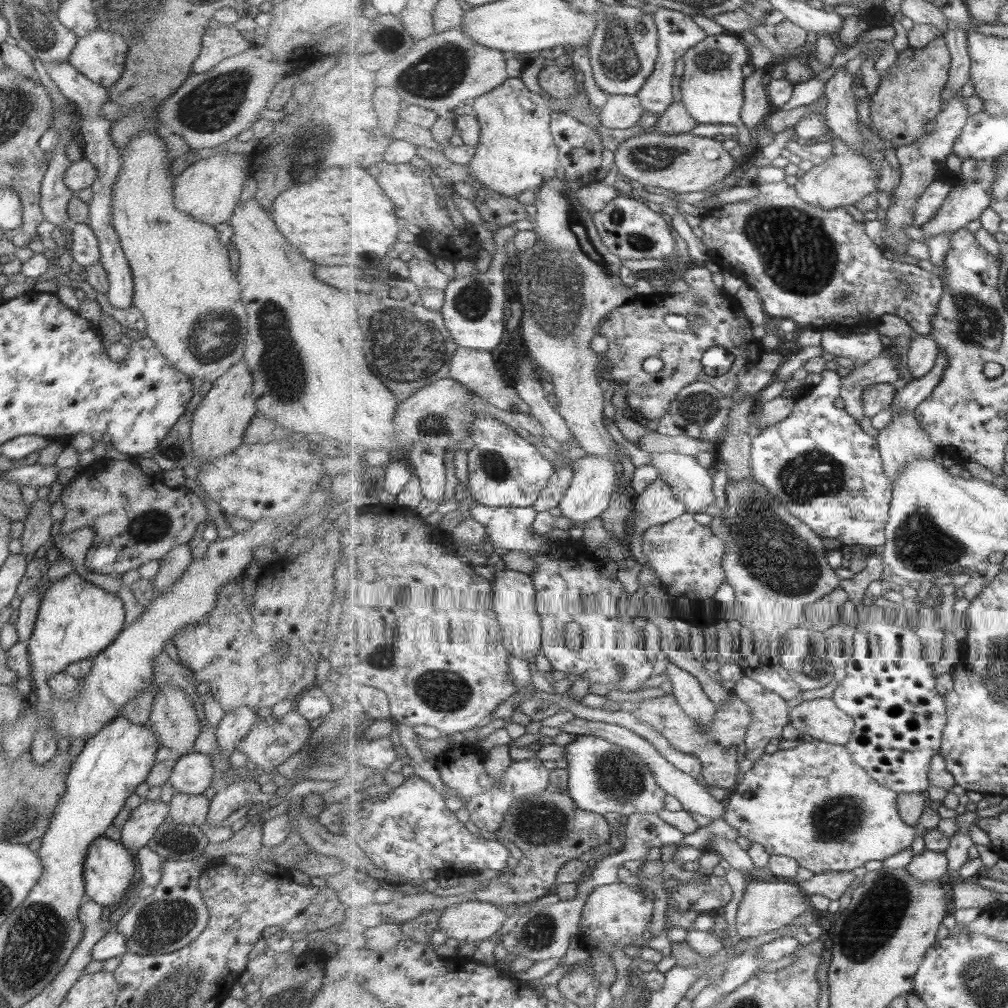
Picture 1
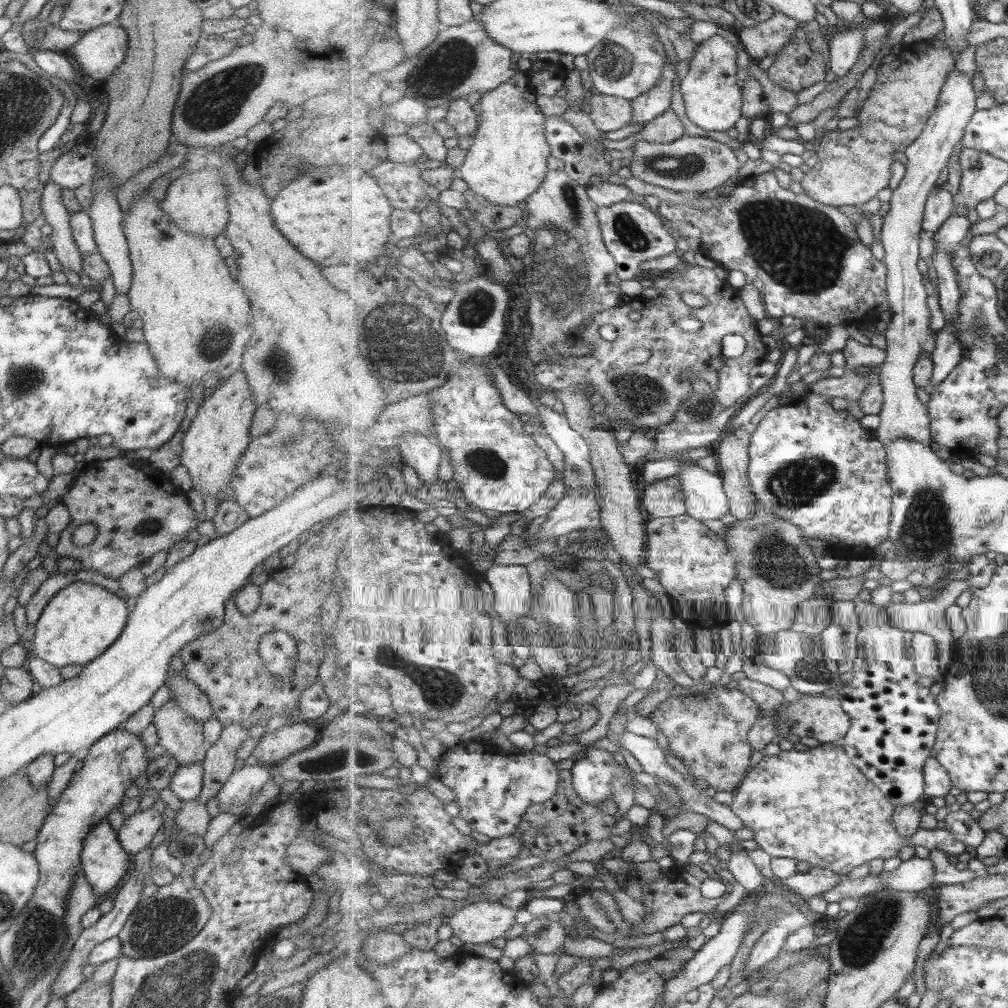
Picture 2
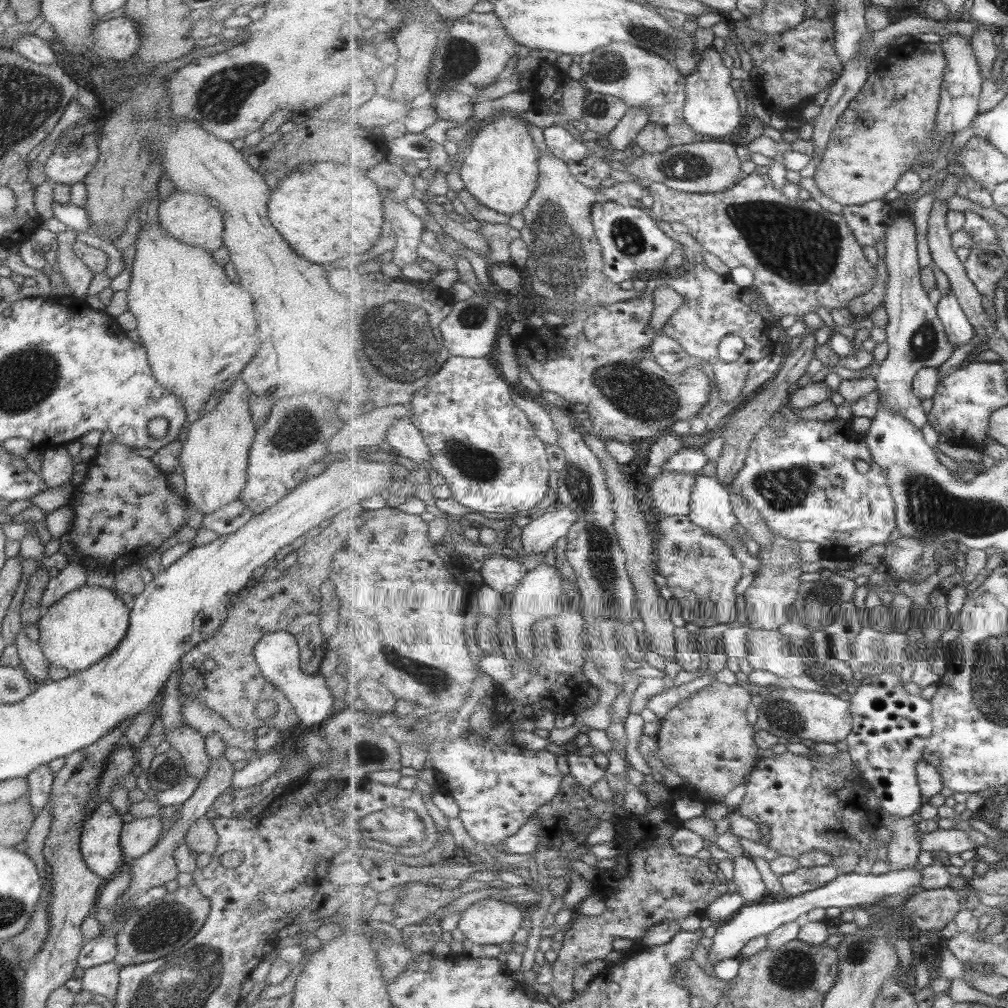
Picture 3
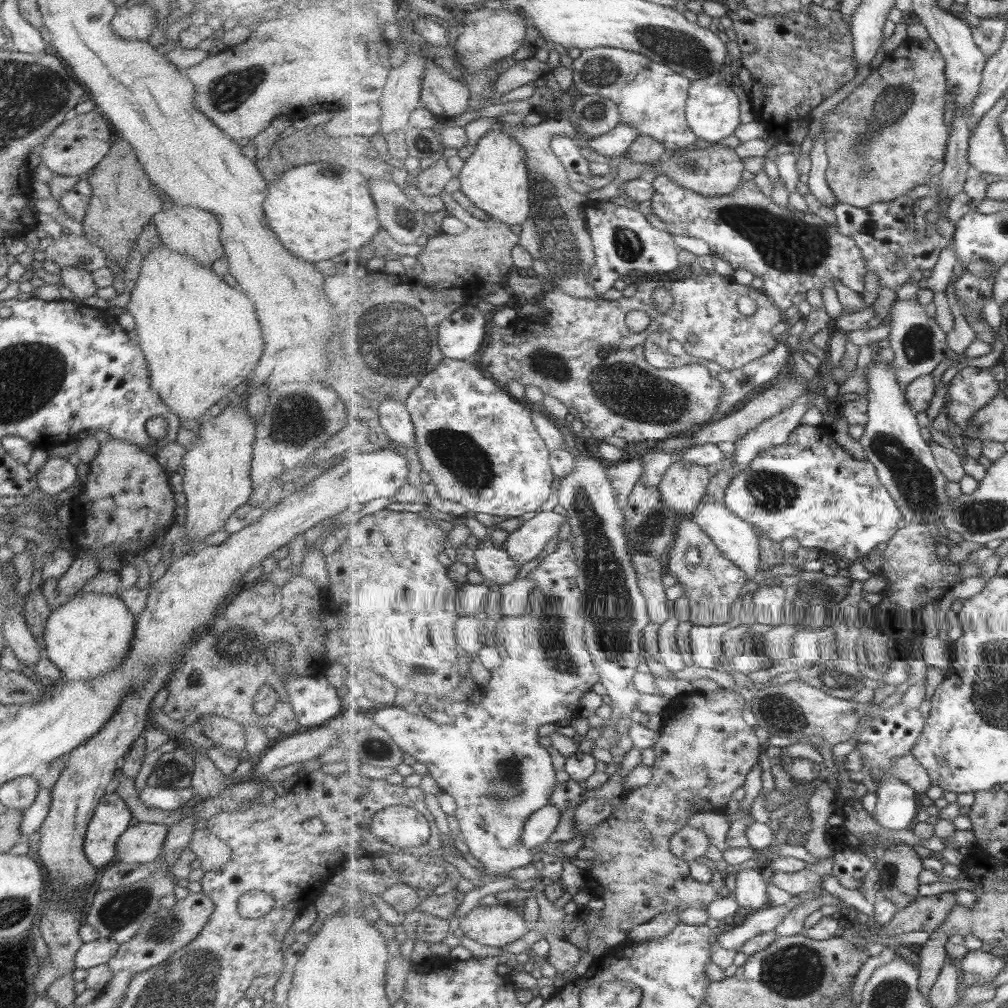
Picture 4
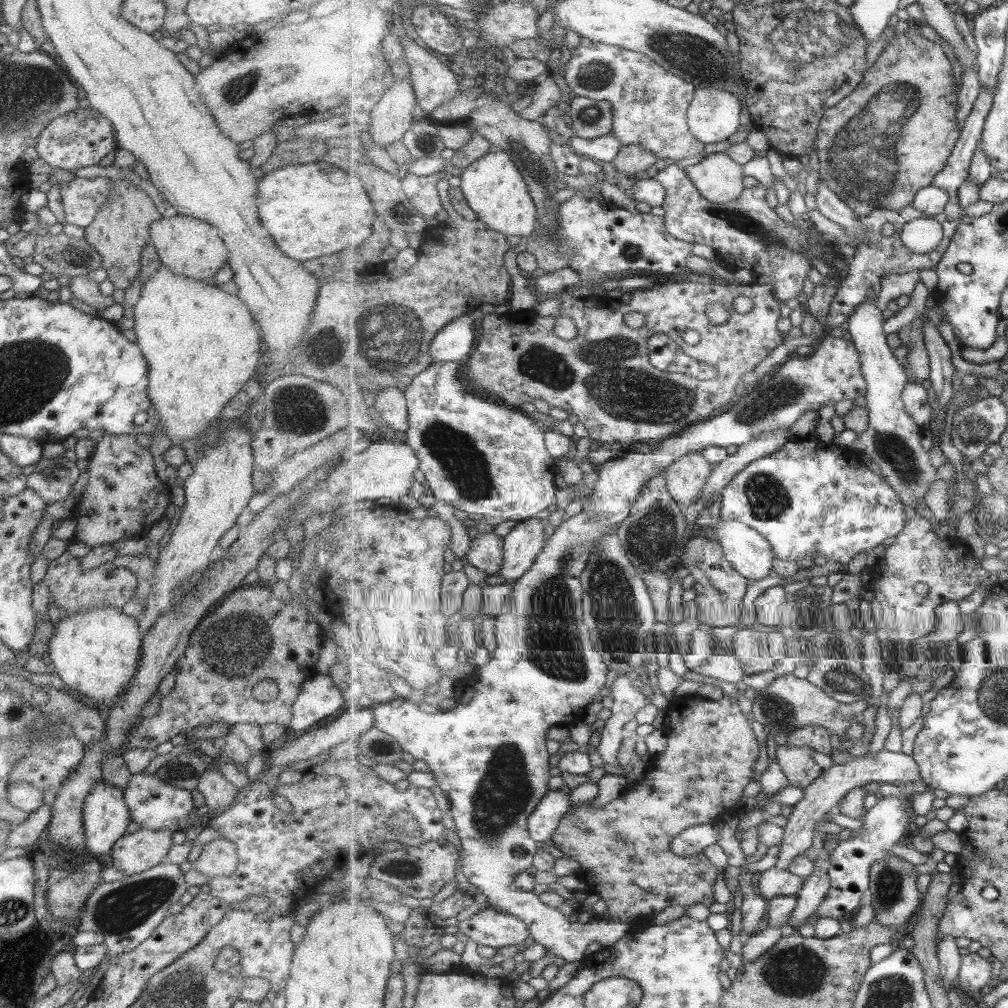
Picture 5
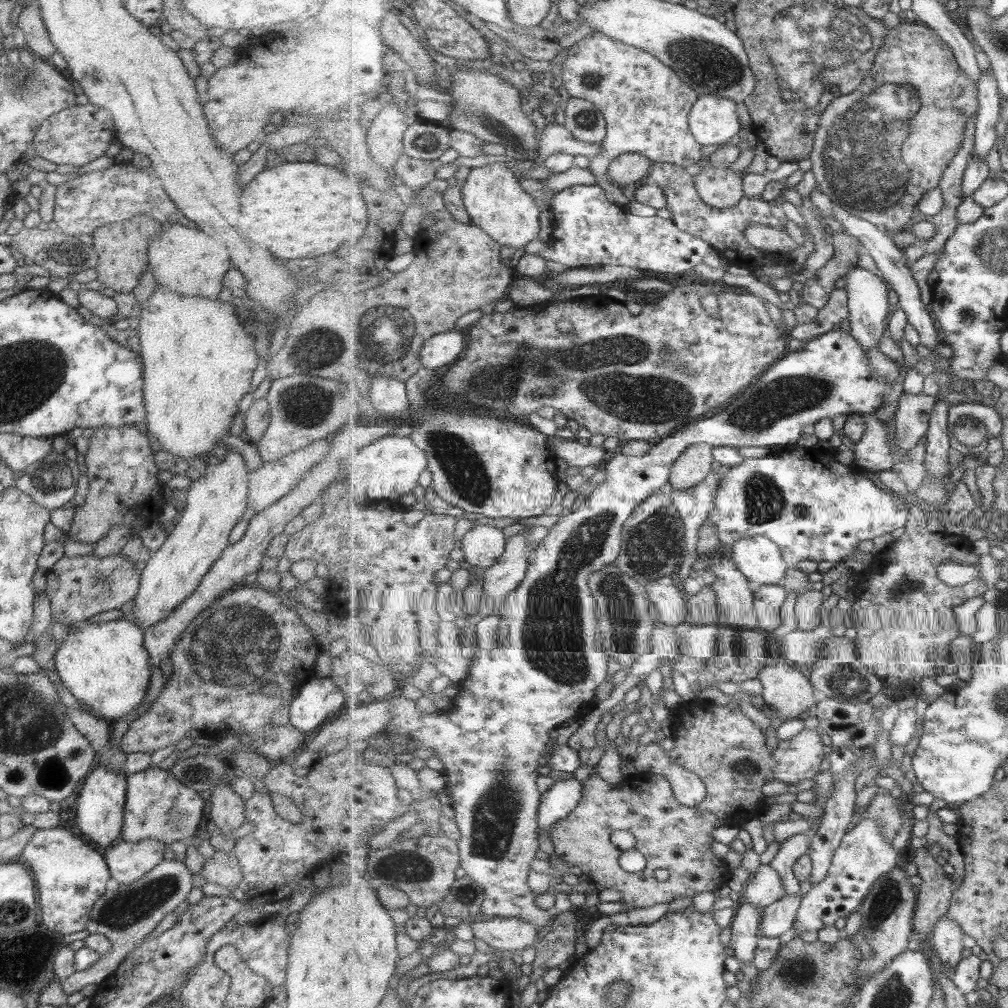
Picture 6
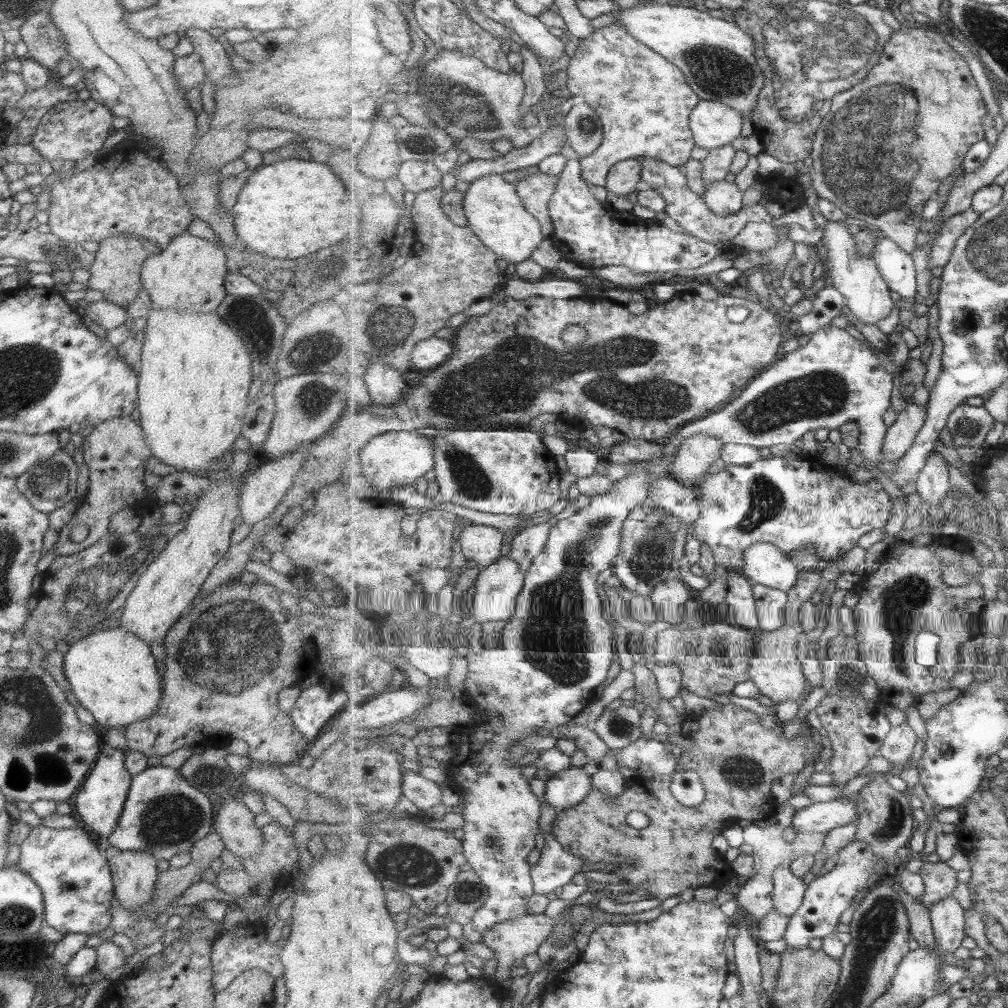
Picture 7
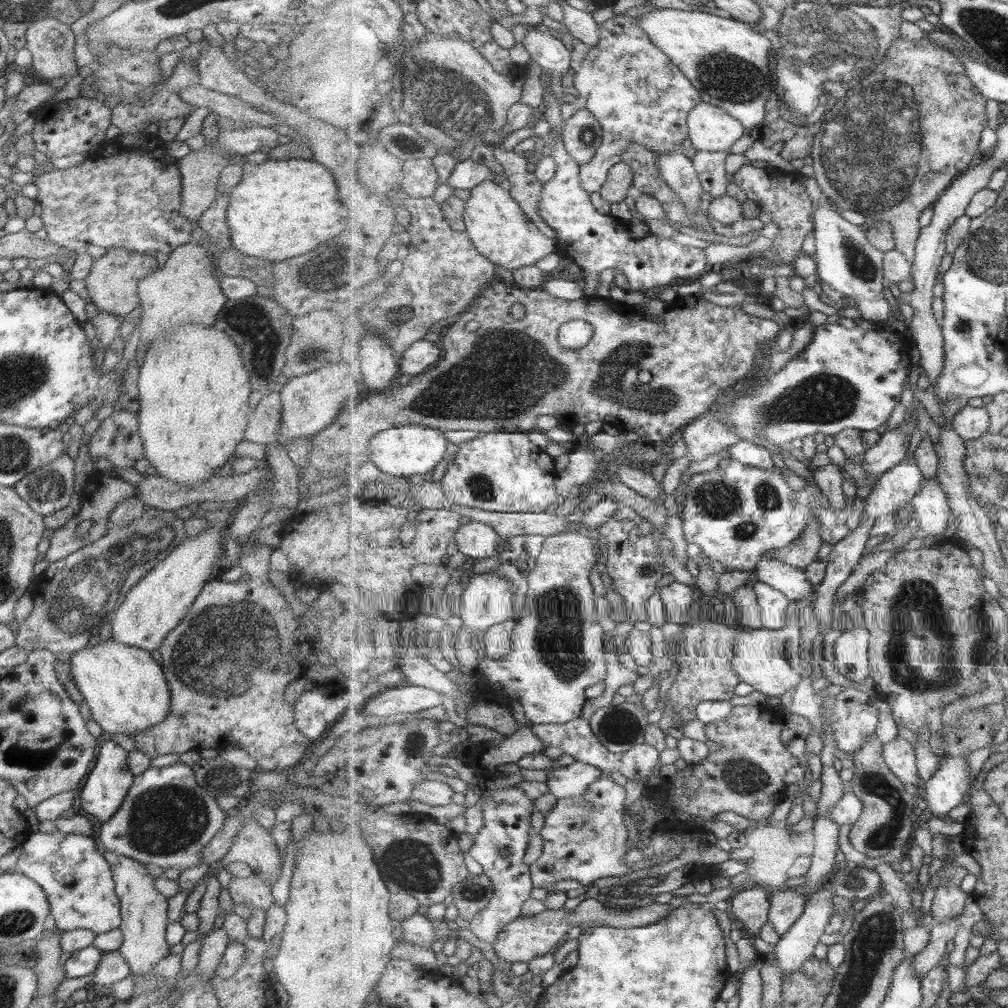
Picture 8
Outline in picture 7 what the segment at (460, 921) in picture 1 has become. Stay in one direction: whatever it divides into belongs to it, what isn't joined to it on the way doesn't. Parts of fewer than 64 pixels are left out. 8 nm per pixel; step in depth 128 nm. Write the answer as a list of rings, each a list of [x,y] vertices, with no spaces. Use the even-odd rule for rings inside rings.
[[[562,912],[552,919],[547,918],[543,913],[539,915],[527,914],[516,920],[496,924],[495,927],[484,932],[482,941],[492,948],[496,958],[496,967],[493,974],[494,980],[501,983],[502,981],[512,979],[511,967],[513,967],[513,962],[519,960],[519,958],[524,959],[530,954],[537,953],[541,944],[543,944],[551,934],[553,927],[559,921],[563,920],[563,916],[565,916],[565,912]]]

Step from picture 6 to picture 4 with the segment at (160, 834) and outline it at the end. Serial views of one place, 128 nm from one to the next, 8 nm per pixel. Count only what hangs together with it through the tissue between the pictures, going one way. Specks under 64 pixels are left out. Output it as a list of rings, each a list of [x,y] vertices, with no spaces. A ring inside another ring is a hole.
[[[145,785],[138,794],[141,802],[166,811],[184,807],[185,802],[193,796],[195,796],[195,792],[191,785],[178,789]]]

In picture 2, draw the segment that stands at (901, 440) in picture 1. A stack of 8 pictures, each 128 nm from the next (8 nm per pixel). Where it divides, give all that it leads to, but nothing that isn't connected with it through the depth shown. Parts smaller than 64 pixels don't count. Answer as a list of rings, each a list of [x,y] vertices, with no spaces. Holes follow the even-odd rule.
[[[954,70],[942,88],[938,107],[930,122],[924,128],[922,136],[907,148],[907,174],[901,186],[893,192],[888,215],[881,229],[881,242],[885,248],[884,263],[888,266],[887,296],[892,306],[891,321],[886,329],[888,352],[887,360],[880,369],[879,383],[884,388],[884,405],[879,416],[882,420],[877,438],[884,444],[890,444],[898,438],[912,438],[919,444],[931,446],[931,417],[926,403],[919,401],[917,384],[914,381],[914,366],[923,353],[932,356],[936,347],[937,334],[930,329],[930,308],[928,305],[927,285],[919,272],[919,234],[923,229],[926,204],[929,201],[937,180],[943,170],[950,165],[957,144],[962,144],[967,125],[977,112],[977,94],[973,84],[964,73]]]

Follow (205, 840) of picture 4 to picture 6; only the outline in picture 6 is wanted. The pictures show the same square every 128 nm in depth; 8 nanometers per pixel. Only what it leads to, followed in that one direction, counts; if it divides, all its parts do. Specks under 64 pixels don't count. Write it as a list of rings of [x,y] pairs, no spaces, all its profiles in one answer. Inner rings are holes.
[[[215,850],[212,856],[203,861],[200,874],[206,882],[213,882],[229,888],[242,880],[238,860],[232,853],[224,853]]]

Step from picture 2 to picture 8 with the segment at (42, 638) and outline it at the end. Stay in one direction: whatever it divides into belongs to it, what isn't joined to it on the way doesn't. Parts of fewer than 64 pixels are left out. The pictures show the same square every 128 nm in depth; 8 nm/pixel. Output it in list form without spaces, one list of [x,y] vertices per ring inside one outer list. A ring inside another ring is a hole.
[[[111,639],[94,641],[71,655],[69,662],[71,677],[104,736],[120,732],[131,737],[134,732],[157,724],[168,713],[169,688],[149,651]]]

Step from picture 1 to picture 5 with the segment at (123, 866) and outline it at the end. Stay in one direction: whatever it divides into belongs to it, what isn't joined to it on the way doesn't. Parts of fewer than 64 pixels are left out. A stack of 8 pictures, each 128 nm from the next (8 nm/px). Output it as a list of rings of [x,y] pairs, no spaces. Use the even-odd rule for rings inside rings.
[[[103,780],[98,782],[86,796],[82,808],[85,850],[89,852],[91,857],[99,856],[100,854],[109,855],[115,840],[126,834],[125,828],[127,828],[129,822],[129,809],[125,804],[122,789],[111,786]]]

